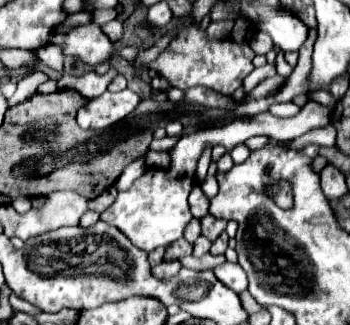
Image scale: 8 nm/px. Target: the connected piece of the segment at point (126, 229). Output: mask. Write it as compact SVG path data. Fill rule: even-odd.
M308 101L300 109L298 115L288 117L288 119L274 117L270 113L260 113L248 121L232 121L232 123L228 123L224 127L216 127L216 129L190 131L172 147L172 151L170 151L172 161L170 161L168 169L164 169L164 171L148 169L142 177L138 177L138 181L134 181L134 185L128 191L118 193L118 199L100 215L100 219L118 227L122 233L128 235L128 239L136 247L140 247L144 251L152 251L156 247L168 247L176 239L184 237L184 229L186 229L188 221L192 219L188 193L196 181L196 163L208 145L240 145L252 135L266 135L270 139L290 141L290 139L296 139L296 137L308 133L310 129L326 127L328 123L330 123L330 109L316 101Z

